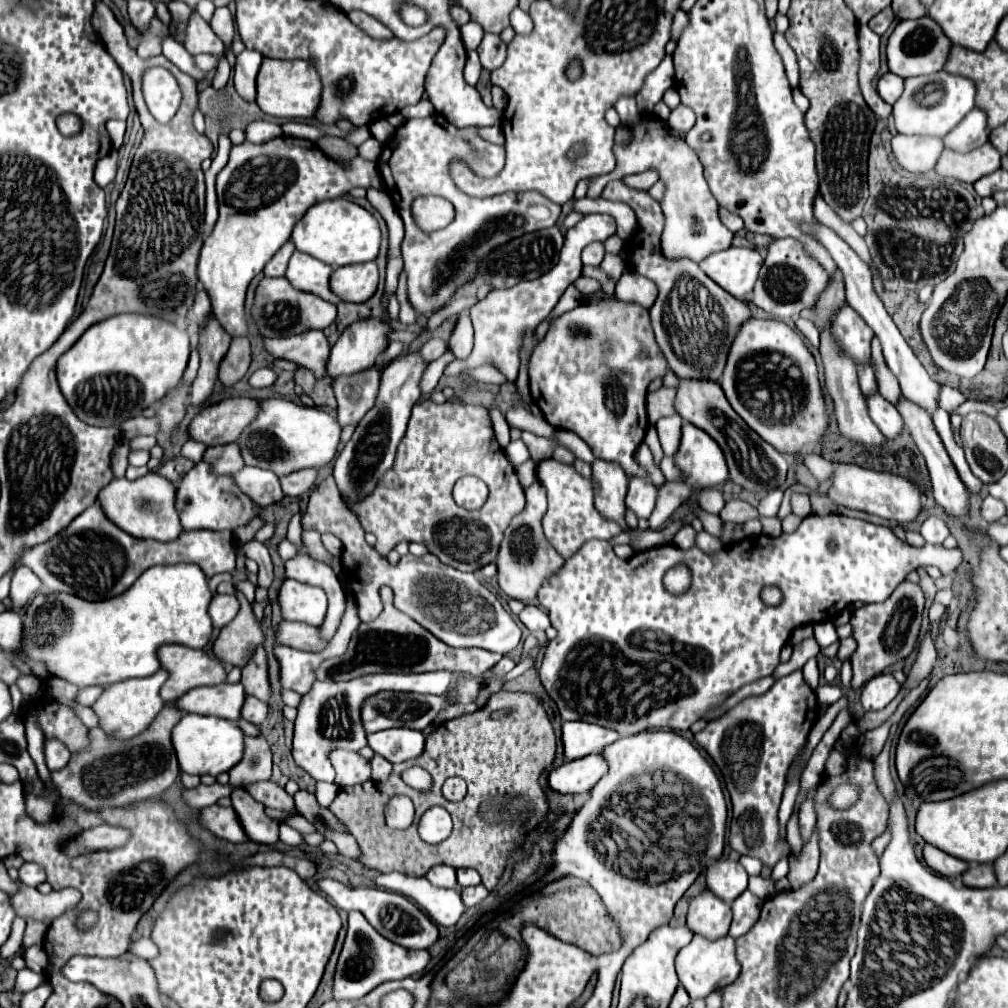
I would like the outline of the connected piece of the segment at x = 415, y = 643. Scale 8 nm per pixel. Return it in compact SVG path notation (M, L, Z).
M388 607L382 611L380 617L376 617L370 623L362 623L356 629L356 635L352 635L350 645L344 655L326 659L320 665L318 679L334 679L334 681L350 681L362 675L374 675L374 673L426 673L426 671L454 671L454 673L472 673L472 675L482 675L490 667L494 667L502 659L500 653L492 653L486 649L456 649L440 639L436 639L428 629L418 625L414 619L408 615L400 613L394 607Z

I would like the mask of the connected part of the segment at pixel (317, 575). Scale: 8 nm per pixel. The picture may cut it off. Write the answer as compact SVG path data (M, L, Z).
M296 557L286 561L286 575L300 583L318 585L328 595L328 611L342 611L342 585L330 565L318 563L310 557Z

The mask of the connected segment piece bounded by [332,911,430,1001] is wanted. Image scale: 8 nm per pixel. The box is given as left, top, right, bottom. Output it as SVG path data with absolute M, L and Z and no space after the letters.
M350 911L348 915L348 933L342 947L342 953L336 963L334 973L334 985L332 985L332 999L336 1001L358 1001L372 989L376 989L380 983L392 981L392 979L404 979L416 973L424 973L426 965L430 961L428 951L412 951L404 949L388 939L384 939L380 933L376 933L370 923L360 915L358 911Z

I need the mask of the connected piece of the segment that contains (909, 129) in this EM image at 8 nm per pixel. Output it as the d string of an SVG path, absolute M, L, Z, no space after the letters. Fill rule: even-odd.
M938 71L936 75L910 77L904 81L904 93L894 107L894 123L904 135L940 135L950 133L976 107L976 85L968 77Z

